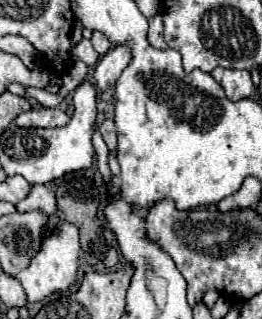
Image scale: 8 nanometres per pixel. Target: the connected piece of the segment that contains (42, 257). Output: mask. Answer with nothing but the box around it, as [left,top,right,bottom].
[16,218,81,302]

